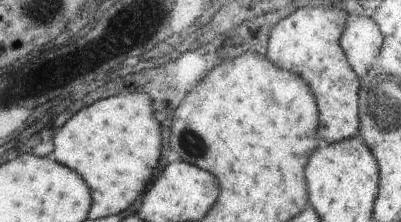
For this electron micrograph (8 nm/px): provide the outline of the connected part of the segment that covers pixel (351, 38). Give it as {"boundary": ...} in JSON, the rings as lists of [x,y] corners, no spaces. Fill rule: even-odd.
{"boundary":[[[354,17],[348,20],[339,43],[352,70],[362,80],[380,54],[383,36],[371,17]]]}

